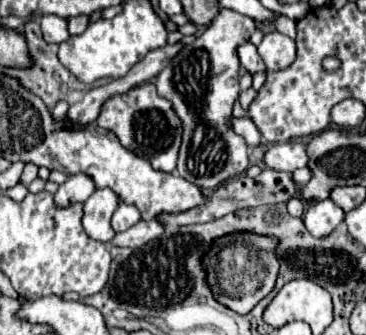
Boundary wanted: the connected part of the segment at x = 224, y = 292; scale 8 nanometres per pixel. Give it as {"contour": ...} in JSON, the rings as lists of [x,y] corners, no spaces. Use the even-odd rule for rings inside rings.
{"contour":[[[232,232],[232,236],[222,236],[214,245],[220,250],[212,260],[208,260],[208,286],[222,306],[236,314],[248,314],[275,287],[280,268],[276,252],[278,241],[274,237],[254,233]]]}

